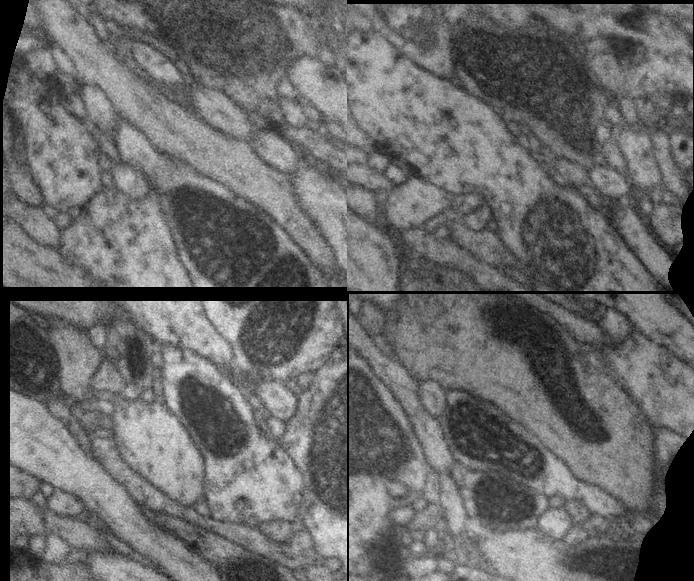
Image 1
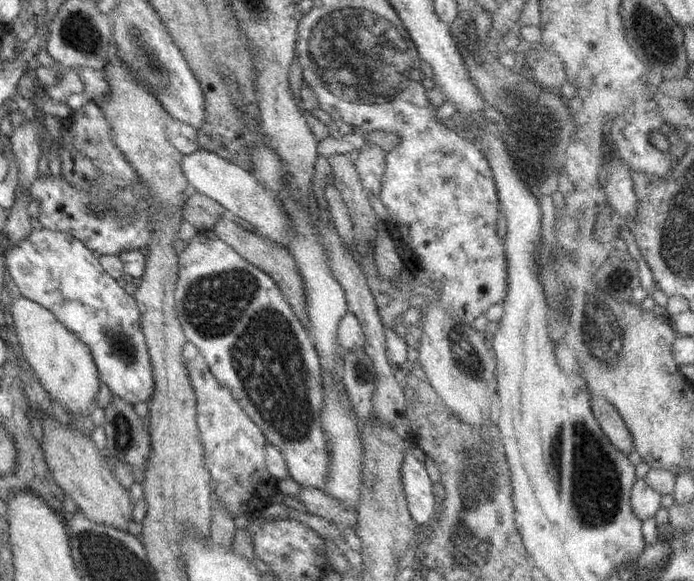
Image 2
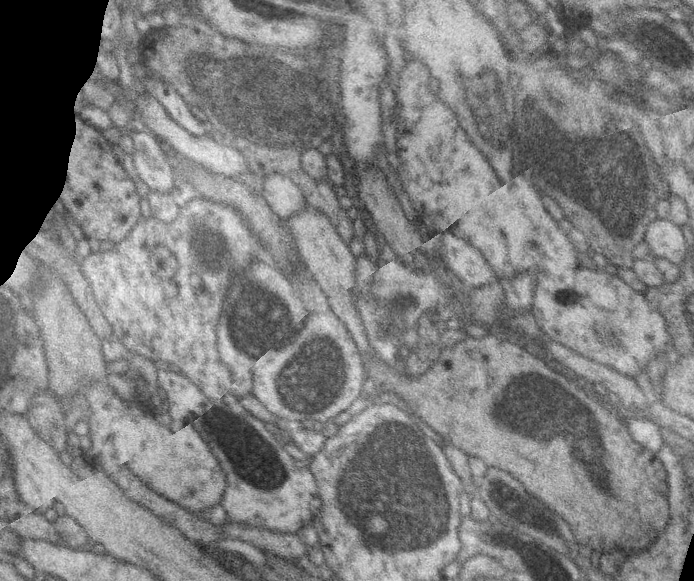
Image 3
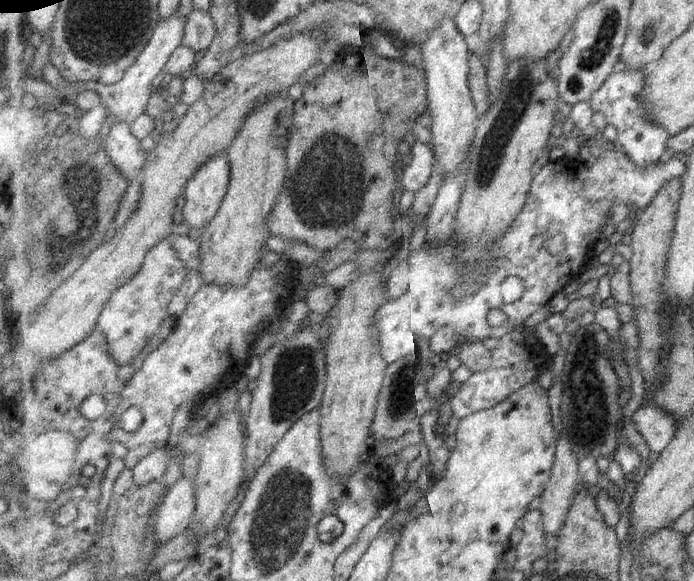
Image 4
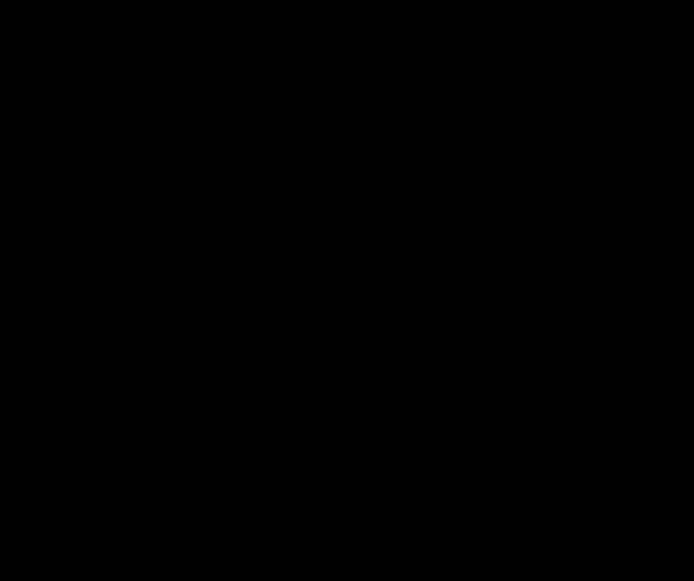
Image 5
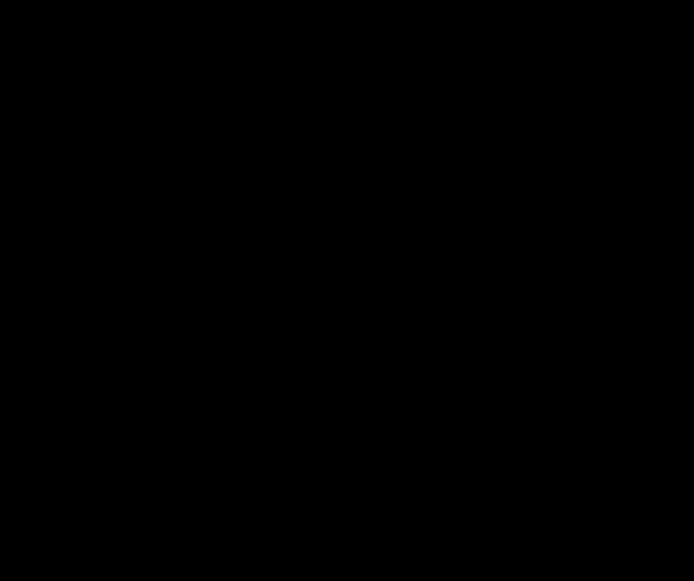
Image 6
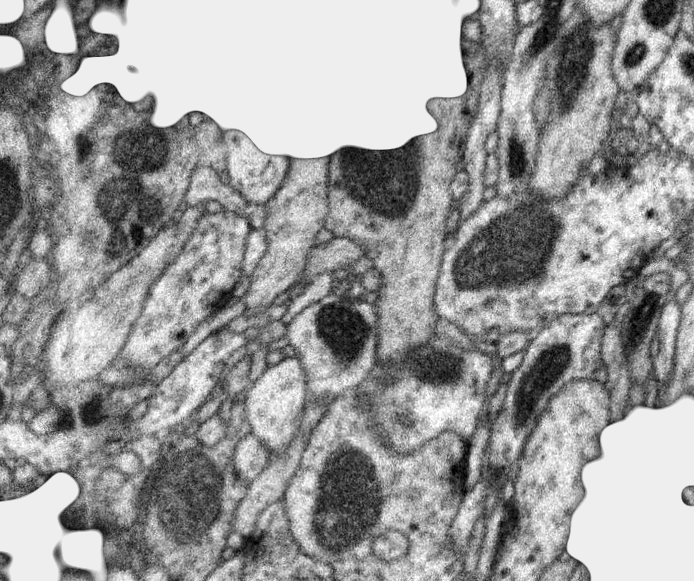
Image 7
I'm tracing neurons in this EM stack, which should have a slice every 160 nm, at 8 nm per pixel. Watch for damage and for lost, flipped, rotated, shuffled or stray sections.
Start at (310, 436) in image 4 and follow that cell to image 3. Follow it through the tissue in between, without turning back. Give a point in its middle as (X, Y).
(176, 324)

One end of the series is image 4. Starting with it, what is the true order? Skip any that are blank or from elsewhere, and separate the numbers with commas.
4, 7, 3, 1, 2

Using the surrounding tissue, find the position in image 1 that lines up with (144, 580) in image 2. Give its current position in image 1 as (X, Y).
(24, 329)

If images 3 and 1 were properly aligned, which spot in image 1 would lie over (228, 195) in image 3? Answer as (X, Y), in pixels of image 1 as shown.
(194, 136)

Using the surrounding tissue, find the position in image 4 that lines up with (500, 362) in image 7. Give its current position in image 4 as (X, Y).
(447, 365)

